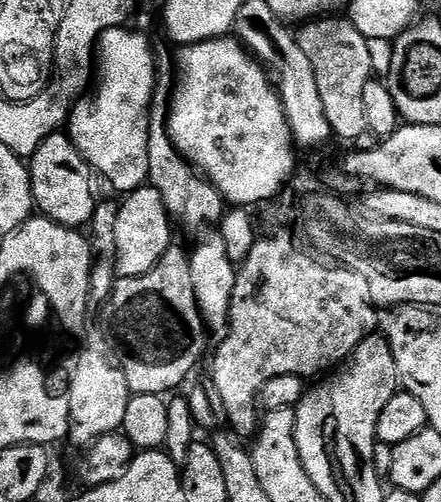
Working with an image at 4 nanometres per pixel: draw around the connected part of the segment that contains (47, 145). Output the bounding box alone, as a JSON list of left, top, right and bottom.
[28,133,96,229]

